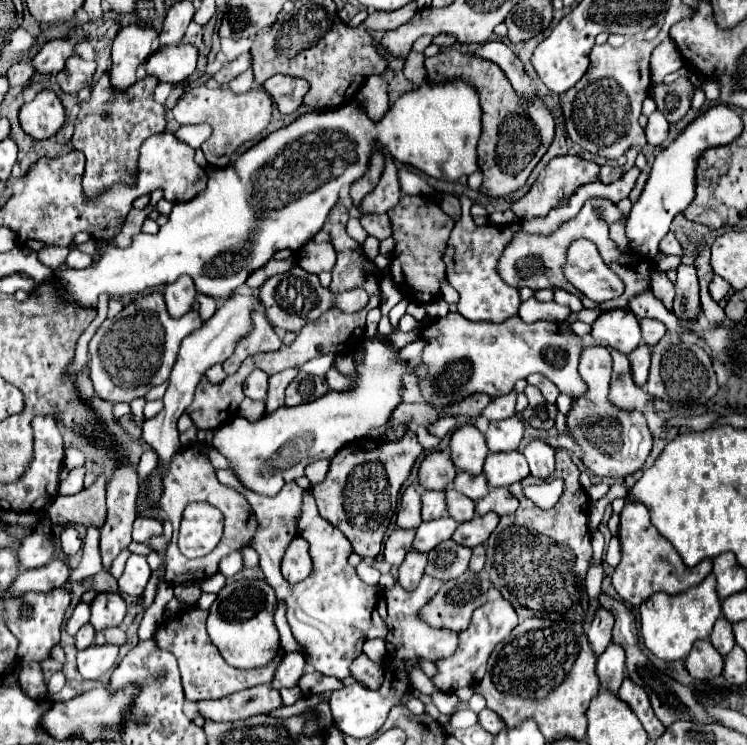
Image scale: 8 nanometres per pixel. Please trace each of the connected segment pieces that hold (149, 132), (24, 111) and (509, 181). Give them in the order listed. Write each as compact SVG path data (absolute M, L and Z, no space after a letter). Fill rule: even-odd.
M105 72L93 86L91 96L81 104L73 124L75 132L71 138L71 148L83 152L87 158L87 170L83 178L85 194L97 194L113 182L127 182L127 178L131 178L137 170L141 142L165 130L165 106L153 100L157 84L159 80L155 76L145 76L127 90L117 90L109 80L109 72Z
M41 90L33 102L21 106L19 122L31 138L51 138L65 122L65 108L55 92Z
M443 50L425 60L425 70L431 84L463 78L477 88L483 110L483 134L477 146L479 170L483 172L481 192L485 196L509 196L517 192L553 142L555 124L551 112L543 106L541 100L525 102L517 98L501 68L479 56L459 50Z

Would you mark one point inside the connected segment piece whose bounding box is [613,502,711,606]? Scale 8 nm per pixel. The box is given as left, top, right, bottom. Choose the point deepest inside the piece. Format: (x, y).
(640, 573)

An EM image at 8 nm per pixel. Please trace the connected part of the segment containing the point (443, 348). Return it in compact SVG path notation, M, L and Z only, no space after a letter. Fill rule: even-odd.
M449 312L445 318L435 318L421 328L421 336L429 340L421 362L427 366L427 376L419 378L421 394L437 408L465 398L475 392L485 392L491 398L509 394L517 380L537 372L549 378L561 394L583 398L583 378L579 376L579 356L583 344L595 344L587 334L577 338L567 322L533 322L525 324L511 316L501 324L473 322L461 314Z

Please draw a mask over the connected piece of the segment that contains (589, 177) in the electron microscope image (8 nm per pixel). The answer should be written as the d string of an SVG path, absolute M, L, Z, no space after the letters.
M557 156L539 174L539 178L533 184L533 188L529 190L529 194L513 204L513 212L517 214L517 218L545 216L549 208L557 206L557 202L561 202L561 198L567 198L567 194L571 194L577 186L581 186L581 182L597 180L597 174L599 174L599 166L595 162L587 162L587 160L579 158L579 156Z

